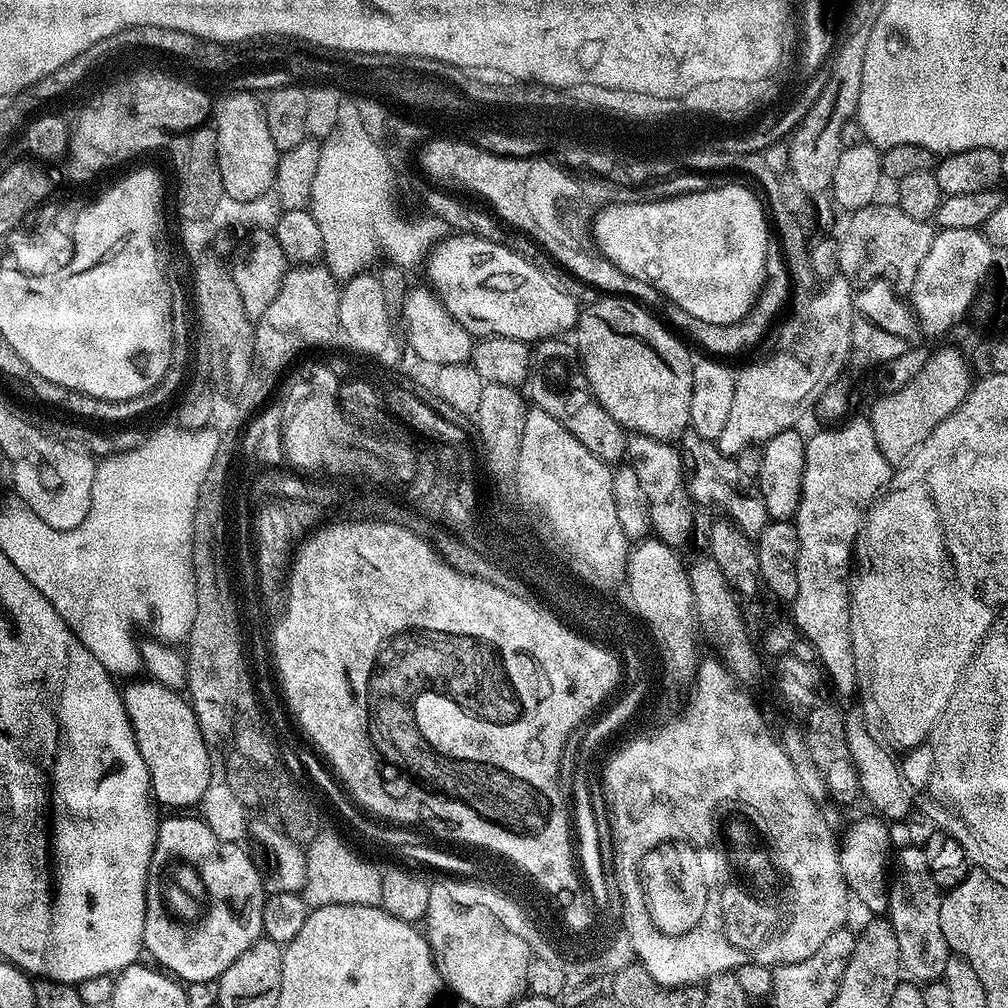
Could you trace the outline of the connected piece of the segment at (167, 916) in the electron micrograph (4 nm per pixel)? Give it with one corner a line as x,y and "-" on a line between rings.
172,814
169,820
160,820
146,882
144,948
163,971
191,985
204,984
207,980
219,981
230,962
234,962
234,958
238,958
238,954
254,941
261,939
266,880
260,877
255,862
240,849
239,843
221,840
203,820
188,815
192,814

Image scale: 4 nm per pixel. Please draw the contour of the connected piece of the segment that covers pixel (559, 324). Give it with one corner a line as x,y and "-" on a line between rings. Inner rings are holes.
452,234
447,239
439,241
428,252
428,280
431,291
439,296
446,310
473,337
505,336
525,342
539,342
551,340
564,334
564,331
575,329
578,305
570,294
566,294
538,266
526,262
514,250
508,248
507,243
488,240
482,234
468,234
472,236
457,236

